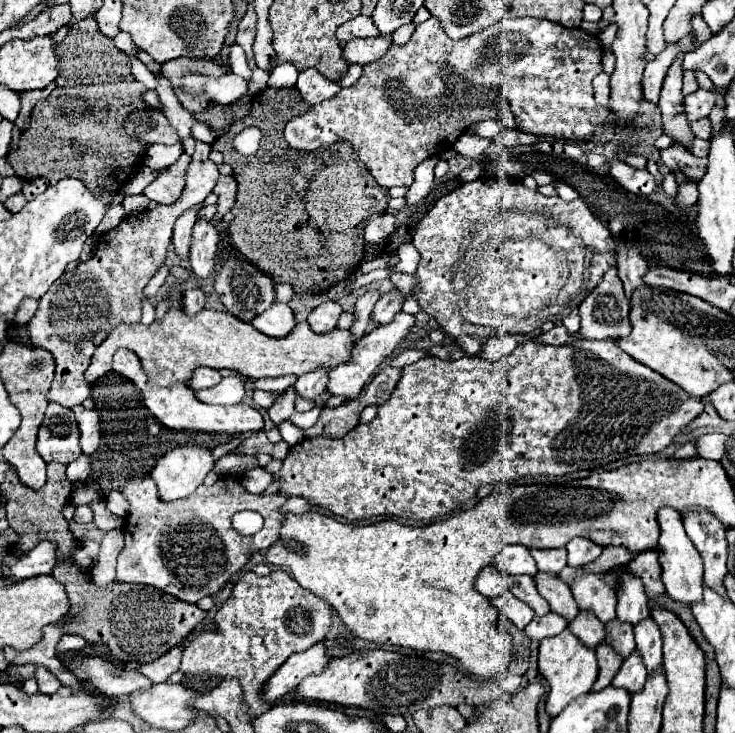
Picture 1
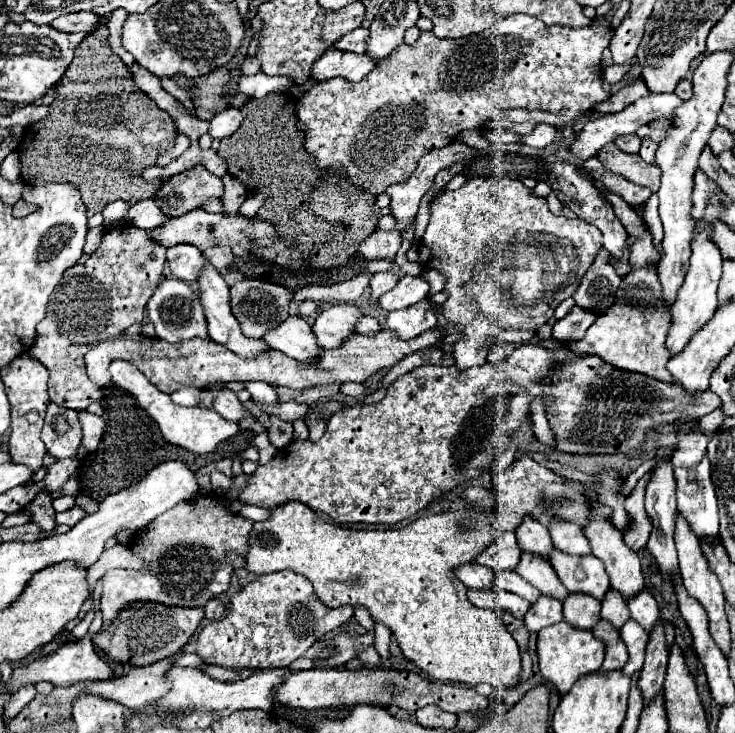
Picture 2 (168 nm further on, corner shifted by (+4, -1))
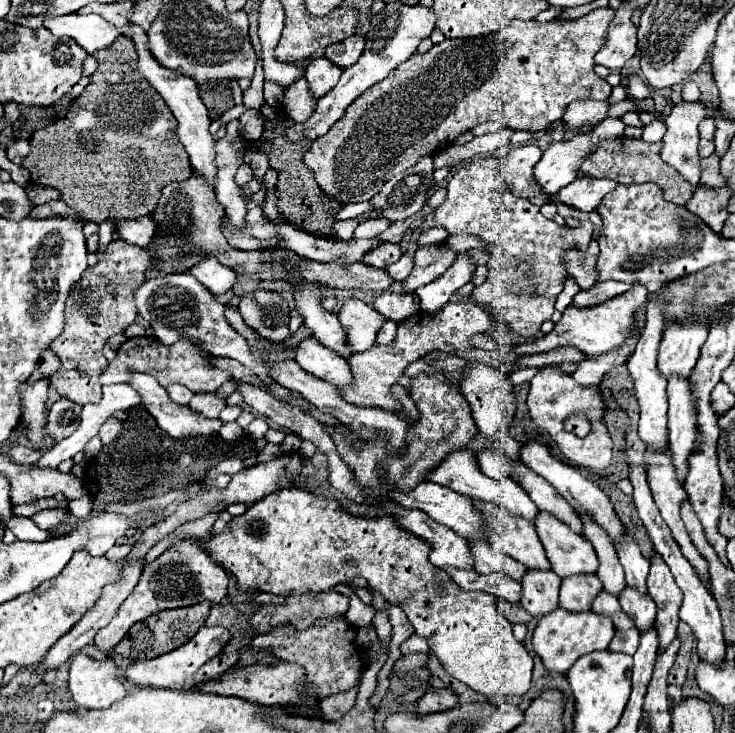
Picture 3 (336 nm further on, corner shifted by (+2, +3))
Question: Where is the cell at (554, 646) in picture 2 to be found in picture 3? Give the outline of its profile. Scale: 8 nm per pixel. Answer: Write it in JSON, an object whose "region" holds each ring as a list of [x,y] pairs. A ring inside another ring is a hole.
{"region":[[[558,606],[558,610],[552,610],[550,614],[544,614],[538,620],[534,636],[532,636],[532,646],[548,670],[566,674],[568,668],[580,656],[590,654],[594,650],[606,650],[612,638],[614,638],[614,624],[610,622],[610,618],[594,614],[592,610],[582,612],[582,614],[574,614],[574,612],[562,610]]]}

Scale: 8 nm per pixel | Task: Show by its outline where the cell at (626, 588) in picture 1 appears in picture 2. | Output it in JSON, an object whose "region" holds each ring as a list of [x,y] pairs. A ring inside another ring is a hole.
{"region":[[[596,500],[592,502],[592,512],[590,512],[590,524],[584,530],[586,538],[590,540],[592,546],[592,554],[596,558],[600,558],[606,566],[606,572],[610,576],[610,586],[612,590],[620,592],[622,598],[628,602],[632,600],[632,596],[636,596],[640,592],[640,588],[644,588],[644,576],[640,572],[640,558],[624,544],[622,534],[612,526],[610,522],[610,508],[598,504]]]}

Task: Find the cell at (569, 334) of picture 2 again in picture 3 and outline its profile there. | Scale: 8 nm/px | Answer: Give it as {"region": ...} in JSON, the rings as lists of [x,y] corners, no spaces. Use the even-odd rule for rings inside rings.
{"region":[[[596,282],[594,286],[590,286],[590,290],[580,290],[574,296],[574,304],[576,306],[596,306],[600,302],[606,302],[614,296],[624,294],[626,290],[630,290],[630,284],[622,284],[622,282]]]}

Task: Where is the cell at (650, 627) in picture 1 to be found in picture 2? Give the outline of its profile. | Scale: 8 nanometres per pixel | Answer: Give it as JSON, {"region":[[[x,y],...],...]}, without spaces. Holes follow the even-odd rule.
{"region":[[[644,588],[638,596],[634,596],[628,602],[628,608],[630,608],[632,620],[636,620],[640,626],[644,626],[644,630],[652,632],[652,628],[656,626],[656,622],[660,618],[660,610],[658,610],[656,600],[648,592],[648,588]]]}

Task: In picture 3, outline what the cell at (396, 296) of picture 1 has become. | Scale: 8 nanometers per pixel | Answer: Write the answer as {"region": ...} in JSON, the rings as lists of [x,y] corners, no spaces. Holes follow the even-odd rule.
{"region":[[[446,242],[418,248],[414,270],[408,276],[408,280],[404,280],[402,284],[404,292],[414,292],[418,286],[436,280],[440,274],[444,274],[450,268],[454,260],[456,260],[456,252],[452,252]]]}

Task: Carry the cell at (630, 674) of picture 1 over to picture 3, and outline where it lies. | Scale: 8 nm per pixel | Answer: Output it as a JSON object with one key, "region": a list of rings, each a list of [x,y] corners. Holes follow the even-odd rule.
{"region":[[[626,584],[626,590],[622,590],[622,596],[618,596],[618,598],[620,598],[622,610],[626,610],[626,614],[630,614],[634,618],[640,632],[648,630],[654,624],[656,606],[648,594],[638,594],[638,590],[634,590],[632,586]]]}

